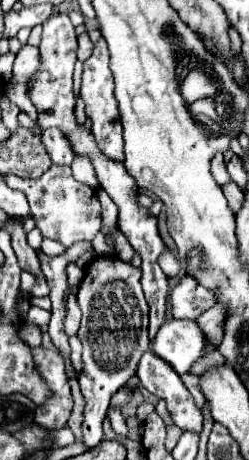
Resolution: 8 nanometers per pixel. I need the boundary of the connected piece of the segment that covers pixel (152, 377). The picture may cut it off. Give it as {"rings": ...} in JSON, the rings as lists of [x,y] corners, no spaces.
{"rings":[[[149,349],[139,361],[137,377],[149,393],[167,401],[171,419],[183,431],[201,433],[201,425],[203,425],[201,409],[195,405],[193,395],[183,385],[179,373],[175,373],[175,369],[171,369],[171,365],[159,361],[159,357],[155,357]]]}

